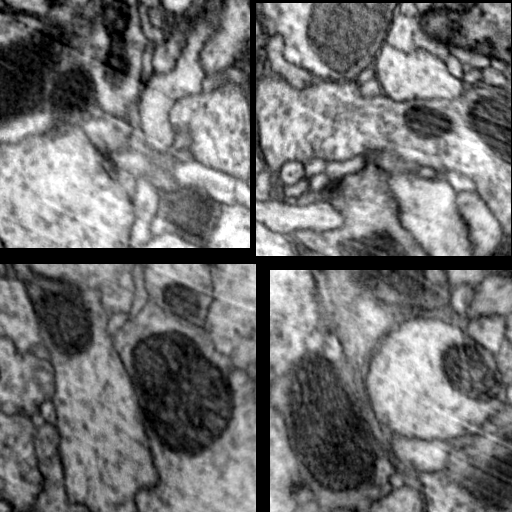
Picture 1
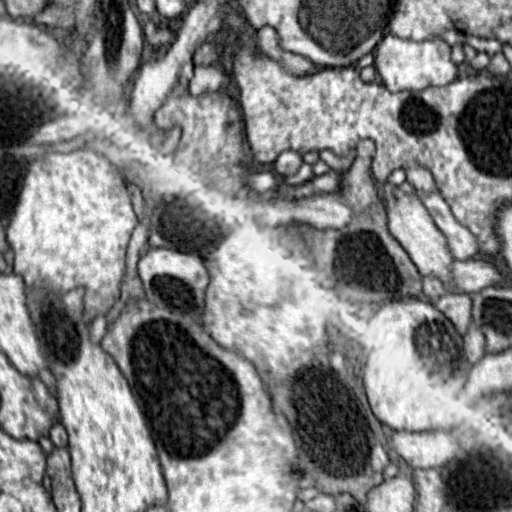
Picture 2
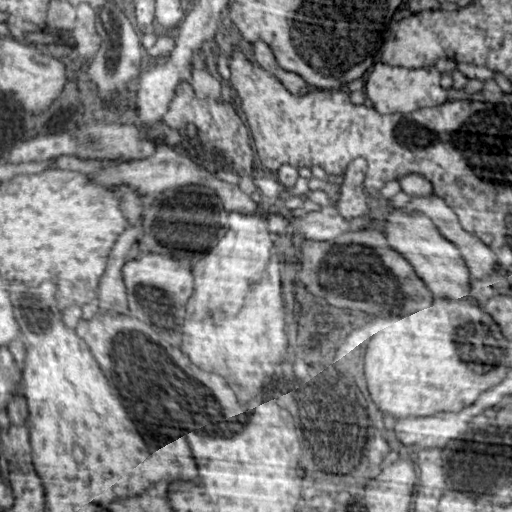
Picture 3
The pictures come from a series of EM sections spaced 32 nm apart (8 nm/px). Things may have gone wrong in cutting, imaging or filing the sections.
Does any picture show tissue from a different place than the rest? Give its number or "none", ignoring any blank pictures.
none

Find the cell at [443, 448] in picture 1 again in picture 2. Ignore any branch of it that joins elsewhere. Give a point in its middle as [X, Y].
[434, 450]

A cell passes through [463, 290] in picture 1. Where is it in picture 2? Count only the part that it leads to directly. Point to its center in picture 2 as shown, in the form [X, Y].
[433, 287]

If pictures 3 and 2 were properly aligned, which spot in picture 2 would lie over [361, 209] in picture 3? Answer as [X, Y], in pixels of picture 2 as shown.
[369, 196]

